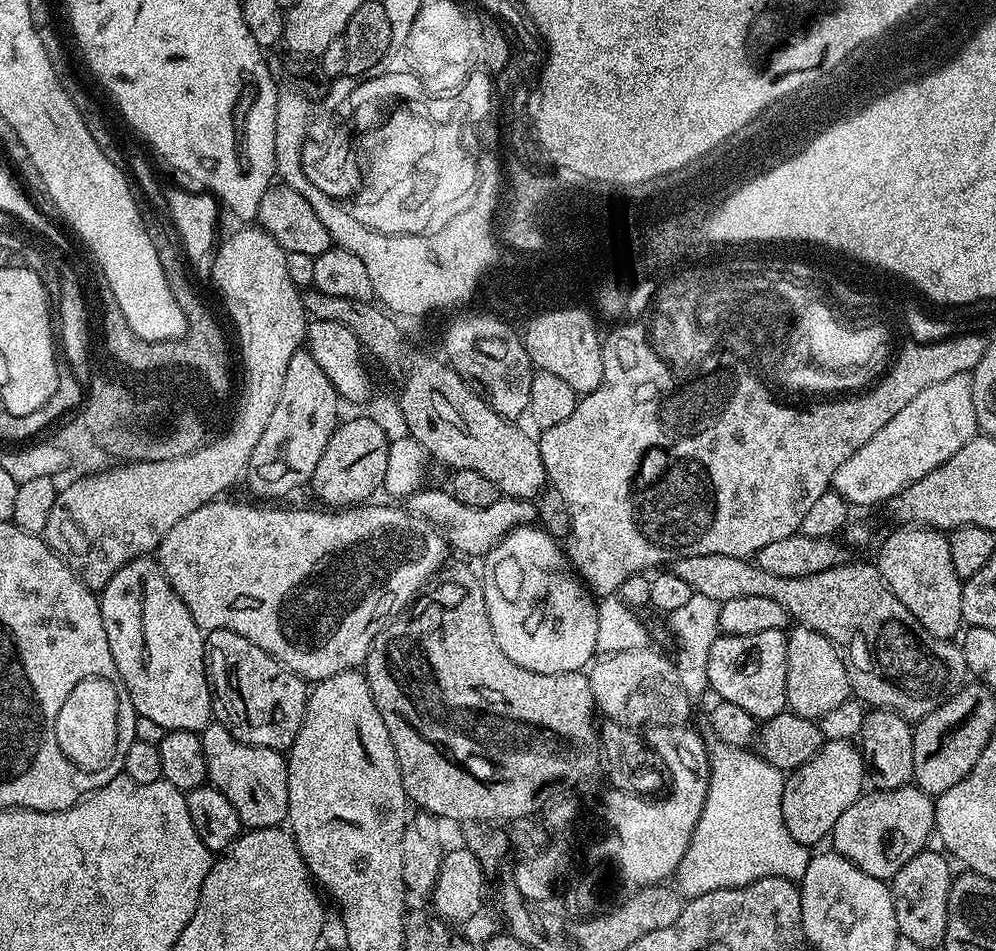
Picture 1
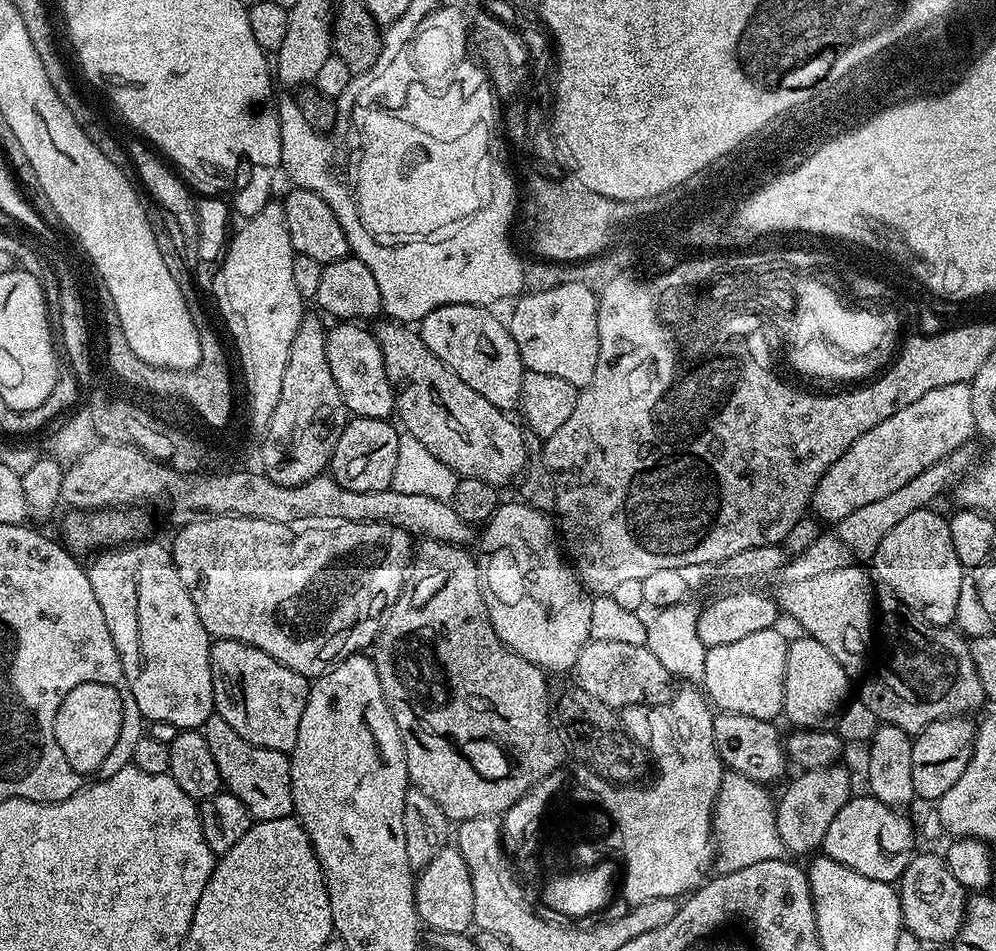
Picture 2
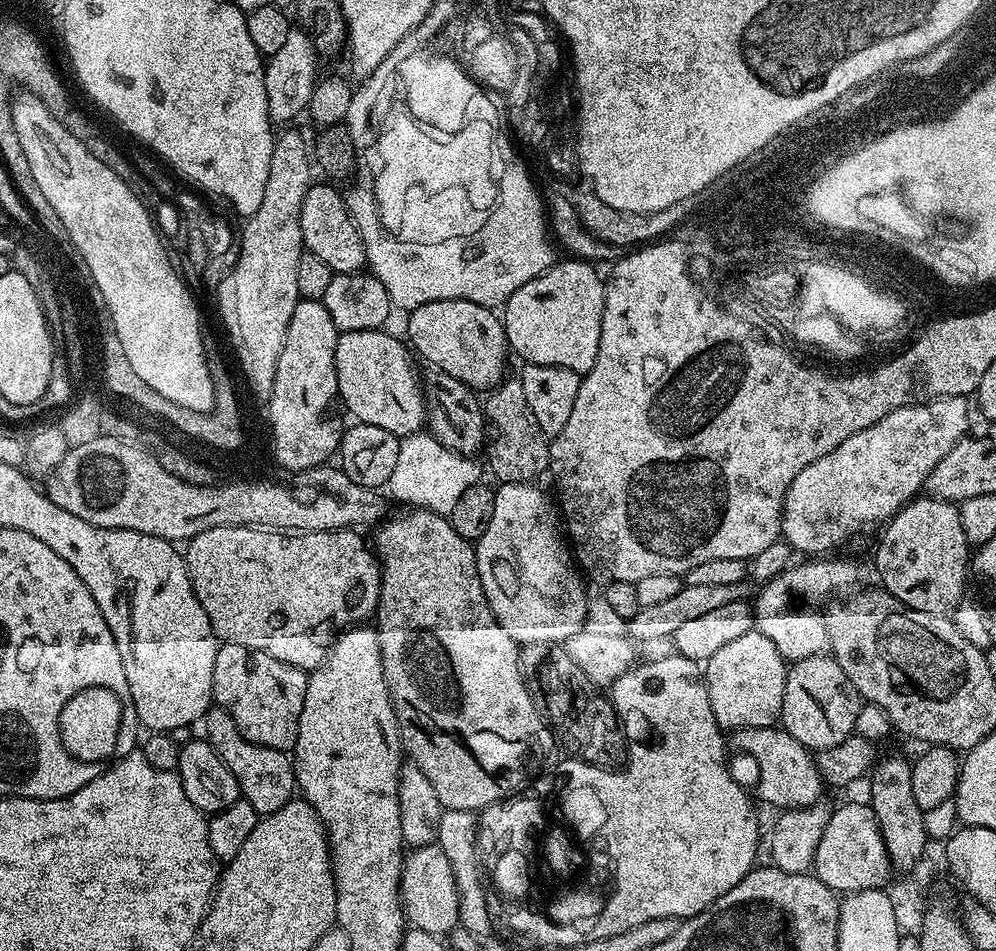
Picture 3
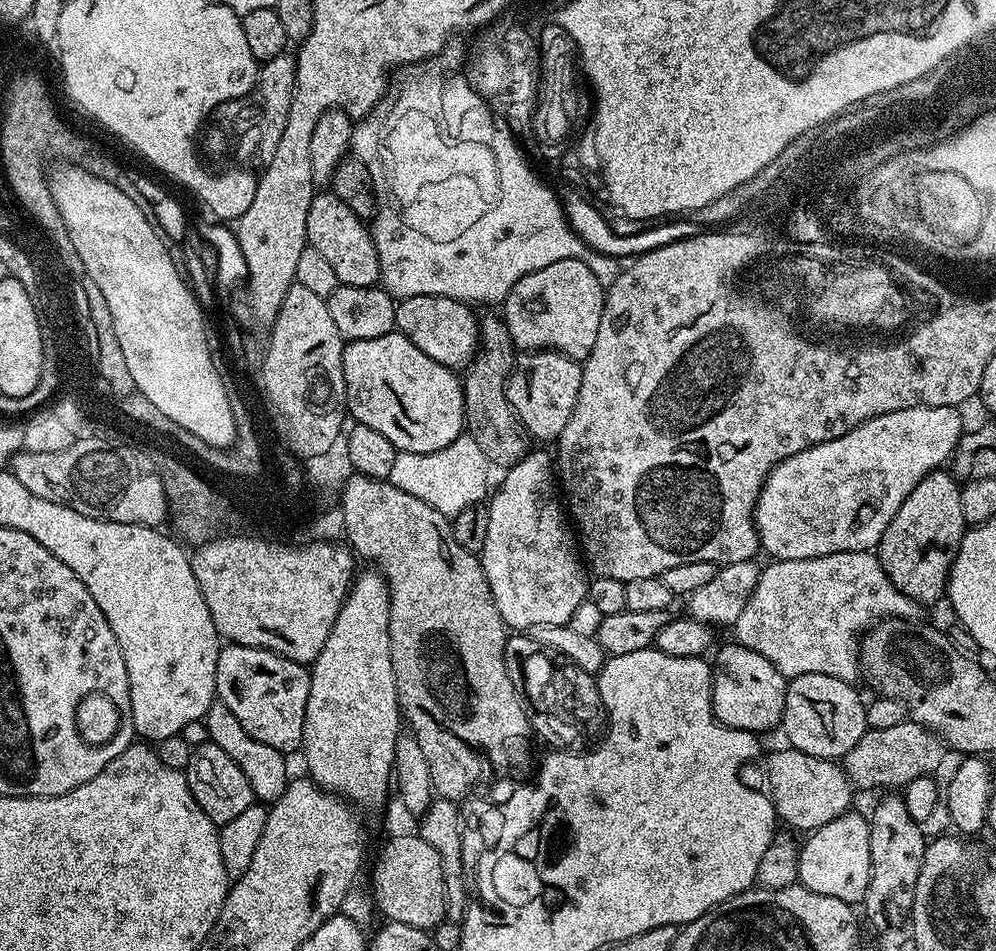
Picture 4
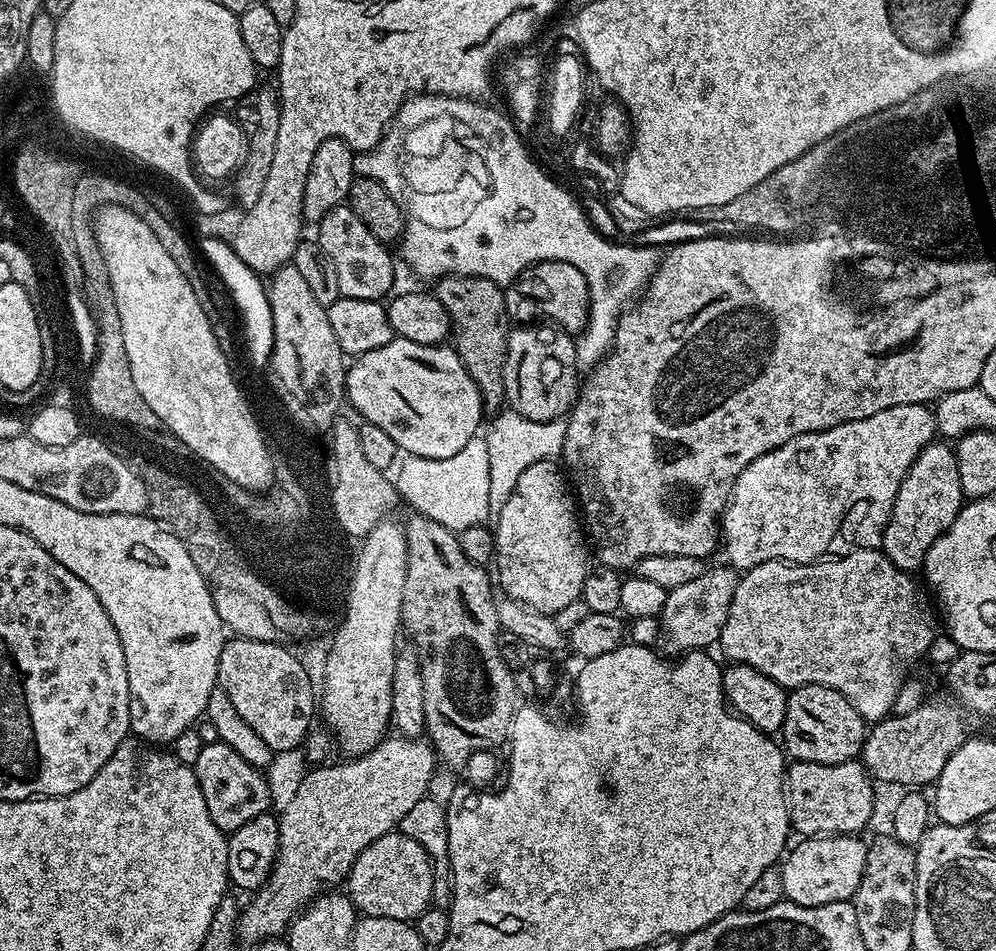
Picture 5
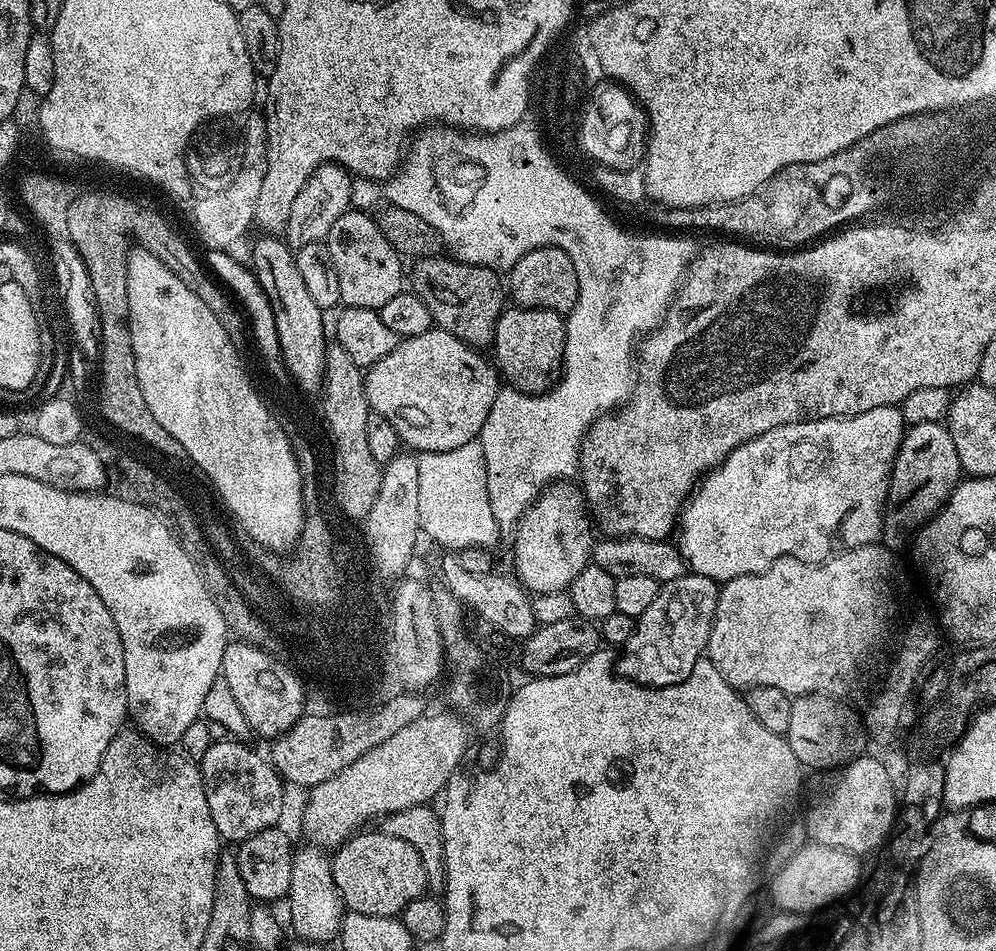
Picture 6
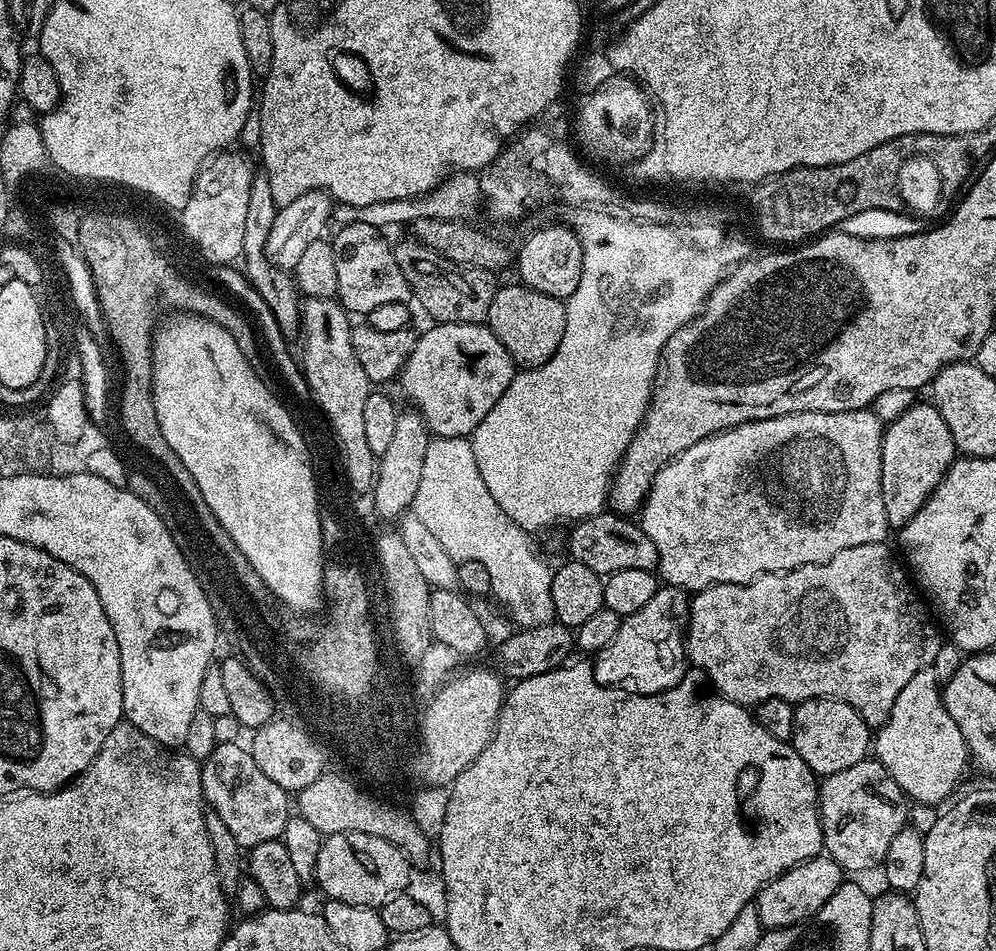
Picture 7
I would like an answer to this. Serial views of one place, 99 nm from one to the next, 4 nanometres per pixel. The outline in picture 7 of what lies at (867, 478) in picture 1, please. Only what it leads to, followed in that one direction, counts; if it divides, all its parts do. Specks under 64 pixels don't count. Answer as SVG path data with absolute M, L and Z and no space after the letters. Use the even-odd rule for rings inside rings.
M861 410L858 412L795 412L789 416L779 416L778 418L770 418L769 420L755 420L749 424L740 424L737 428L730 428L727 432L719 432L717 436L711 436L708 440L696 442L694 446L690 446L682 454L678 454L672 460L669 460L660 472L654 478L654 482L648 491L648 497L644 500L644 507L638 513L638 523L640 528L646 534L646 538L650 538L650 542L654 542L654 550L658 550L658 576L665 585L673 588L683 588L689 594L703 592L705 588L714 586L715 584L747 584L748 581L756 579L758 576L771 574L773 572L785 572L794 568L801 568L802 565L821 564L829 561L834 554L838 554L844 549L850 549L851 546L862 546L883 543L890 532L890 525L886 518L885 506L882 504L881 494L881 458L882 458L882 442L884 441L885 425L870 410Z

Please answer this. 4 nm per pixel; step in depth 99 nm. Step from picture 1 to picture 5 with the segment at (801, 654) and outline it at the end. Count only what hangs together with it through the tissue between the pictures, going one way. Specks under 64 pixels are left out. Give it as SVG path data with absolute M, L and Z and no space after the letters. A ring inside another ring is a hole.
M807 684L788 692L786 718L782 729L782 747L793 761L805 760L819 764L841 764L857 759L864 747L866 721L838 690Z

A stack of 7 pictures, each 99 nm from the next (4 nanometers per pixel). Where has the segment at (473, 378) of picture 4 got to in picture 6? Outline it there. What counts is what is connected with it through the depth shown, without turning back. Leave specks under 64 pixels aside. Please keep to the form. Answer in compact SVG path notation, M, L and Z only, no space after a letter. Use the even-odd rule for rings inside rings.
M442 255L421 256L413 263L416 264L413 268L411 265L411 291L422 298L437 327L472 347L489 347L496 333L497 320L506 307L506 284L501 273L494 268L464 264Z

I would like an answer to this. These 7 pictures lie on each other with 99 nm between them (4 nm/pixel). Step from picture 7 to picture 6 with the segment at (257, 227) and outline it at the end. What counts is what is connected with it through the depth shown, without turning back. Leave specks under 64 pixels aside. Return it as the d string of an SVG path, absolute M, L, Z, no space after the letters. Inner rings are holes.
M264 234L252 244L250 269L261 284L262 290L273 307L274 321L281 343L281 358L288 368L289 377L304 392L321 391L324 382L324 363L330 347L330 336L324 333L325 309L314 302L298 271L298 262L293 249L279 235Z

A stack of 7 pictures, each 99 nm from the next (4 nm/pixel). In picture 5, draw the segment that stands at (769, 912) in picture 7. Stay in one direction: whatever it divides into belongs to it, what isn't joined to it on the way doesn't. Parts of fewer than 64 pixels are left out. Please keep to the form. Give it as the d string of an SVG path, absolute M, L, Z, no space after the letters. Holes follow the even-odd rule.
M833 834L801 839L801 844L796 849L793 847L783 857L778 868L785 897L790 902L804 907L851 901L862 882L862 870L866 866L868 853L868 844L860 839L856 834Z

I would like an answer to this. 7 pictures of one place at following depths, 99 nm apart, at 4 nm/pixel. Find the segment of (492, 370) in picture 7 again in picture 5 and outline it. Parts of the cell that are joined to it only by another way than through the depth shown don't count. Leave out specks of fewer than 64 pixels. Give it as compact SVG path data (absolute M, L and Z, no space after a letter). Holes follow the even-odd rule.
M401 336L386 342L386 346L378 346L378 350L355 357L347 365L346 400L356 407L361 421L382 426L401 453L422 458L450 458L450 454L458 454L481 431L480 415L486 412L479 388L455 347L410 342Z

